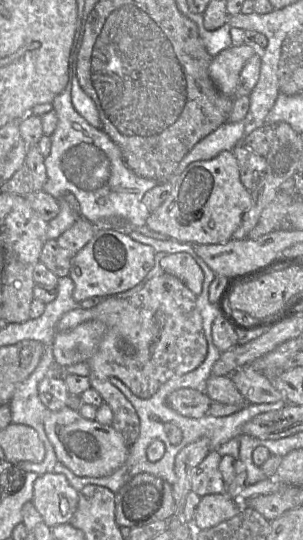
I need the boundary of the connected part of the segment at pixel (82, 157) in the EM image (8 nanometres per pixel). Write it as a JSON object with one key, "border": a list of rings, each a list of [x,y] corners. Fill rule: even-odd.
{"border":[[[71,84],[57,95],[53,102],[58,122],[54,133],[51,135],[51,151],[45,157],[44,163],[47,172],[47,181],[43,191],[56,198],[60,204],[59,214],[48,222],[48,239],[59,238],[66,230],[71,228],[79,215],[92,223],[104,219],[119,218],[133,226],[143,227],[151,212],[143,204],[142,199],[147,191],[159,184],[154,179],[137,176],[124,162],[120,148],[102,130],[90,125],[74,108],[71,100]]]}

